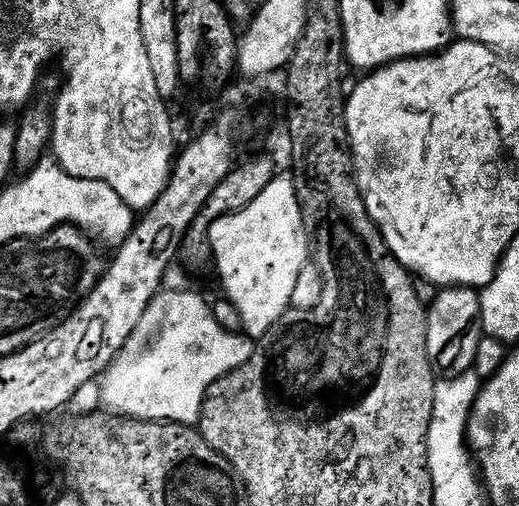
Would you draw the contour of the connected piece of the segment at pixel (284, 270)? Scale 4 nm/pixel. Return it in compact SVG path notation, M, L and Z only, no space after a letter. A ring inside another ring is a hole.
M276 174L264 186L256 198L238 211L227 212L211 222L210 244L213 252L213 267L218 267L218 276L226 287L226 296L238 307L238 316L246 324L255 324L265 330L281 318L290 308L292 286L296 286L302 269L308 264L308 233L302 222L300 192L289 175Z

